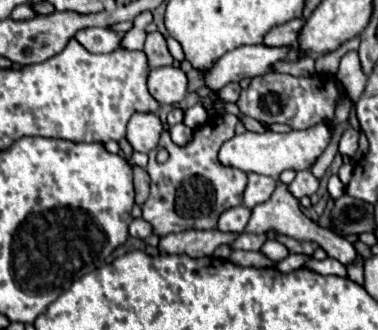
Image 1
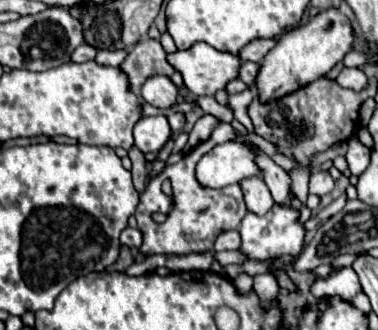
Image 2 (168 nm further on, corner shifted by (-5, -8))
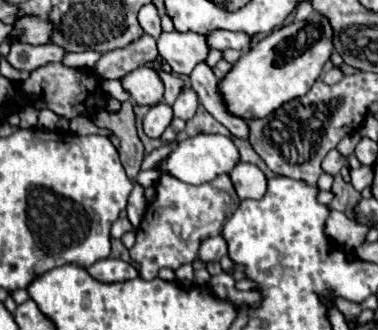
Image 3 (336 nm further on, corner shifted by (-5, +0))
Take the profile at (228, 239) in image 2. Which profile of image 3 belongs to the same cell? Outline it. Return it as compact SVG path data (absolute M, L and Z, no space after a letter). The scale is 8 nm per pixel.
M221 234L201 242L201 248L199 248L199 258L201 260L205 260L205 262L221 260L221 256L225 256L225 254L227 254L227 242Z

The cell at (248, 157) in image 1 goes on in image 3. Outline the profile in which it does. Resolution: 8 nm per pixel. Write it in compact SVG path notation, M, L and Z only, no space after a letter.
M197 134L193 138L185 138L183 142L179 142L177 148L161 164L161 170L169 172L171 176L175 176L187 184L205 184L205 182L215 180L221 174L229 174L239 162L241 162L239 150L229 136Z

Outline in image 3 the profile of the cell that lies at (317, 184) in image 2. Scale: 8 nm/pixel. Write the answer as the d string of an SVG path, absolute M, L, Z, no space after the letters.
M331 150L331 152L325 156L325 160L323 160L321 168L323 168L323 172L325 172L325 174L337 176L343 164L345 164L345 158L343 158L343 156L341 156L337 150Z

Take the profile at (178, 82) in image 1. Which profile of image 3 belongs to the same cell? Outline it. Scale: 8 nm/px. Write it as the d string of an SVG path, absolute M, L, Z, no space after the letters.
M141 66L141 68L137 68L137 72L131 72L129 76L125 76L125 80L121 80L121 84L131 94L135 104L153 106L153 104L163 102L165 86L155 68Z

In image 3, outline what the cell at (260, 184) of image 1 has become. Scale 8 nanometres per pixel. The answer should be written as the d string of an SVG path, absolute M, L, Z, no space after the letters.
M239 162L229 176L231 176L235 192L237 192L237 196L241 200L247 200L247 198L261 200L265 196L265 192L267 192L267 178L265 178L265 174L253 164Z

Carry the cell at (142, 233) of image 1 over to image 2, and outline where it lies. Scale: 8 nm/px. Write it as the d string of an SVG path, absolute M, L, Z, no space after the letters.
M125 228L123 232L121 232L121 244L125 244L125 246L129 246L129 248L139 248L141 246L141 242L143 242L143 236L141 236L141 232L137 230L137 228Z

